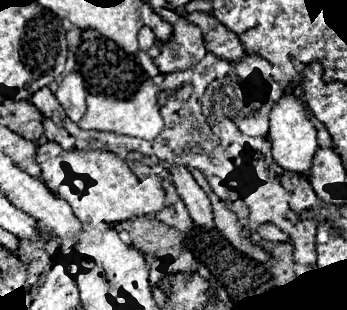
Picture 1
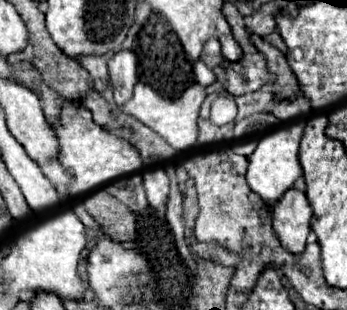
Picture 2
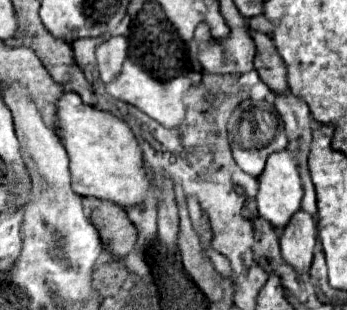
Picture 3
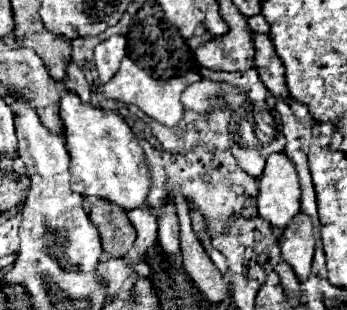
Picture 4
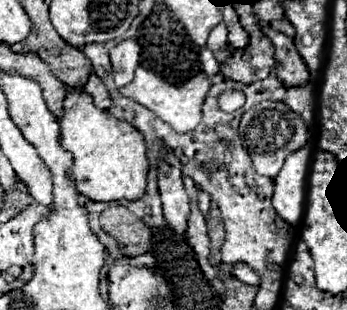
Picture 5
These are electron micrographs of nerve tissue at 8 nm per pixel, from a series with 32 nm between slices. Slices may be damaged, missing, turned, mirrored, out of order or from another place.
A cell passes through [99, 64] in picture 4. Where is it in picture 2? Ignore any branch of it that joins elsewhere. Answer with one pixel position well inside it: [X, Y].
[124, 68]

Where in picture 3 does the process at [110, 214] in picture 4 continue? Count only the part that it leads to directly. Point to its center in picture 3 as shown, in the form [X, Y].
[119, 236]

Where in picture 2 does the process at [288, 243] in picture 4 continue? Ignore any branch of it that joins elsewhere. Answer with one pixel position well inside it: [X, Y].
[291, 219]

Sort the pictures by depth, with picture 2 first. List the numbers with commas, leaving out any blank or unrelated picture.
2, 5, 1, 3, 4

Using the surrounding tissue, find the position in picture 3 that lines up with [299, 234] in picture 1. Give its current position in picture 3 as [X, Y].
[249, 279]

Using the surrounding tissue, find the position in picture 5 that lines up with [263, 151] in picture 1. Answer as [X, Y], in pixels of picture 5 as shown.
[264, 191]

